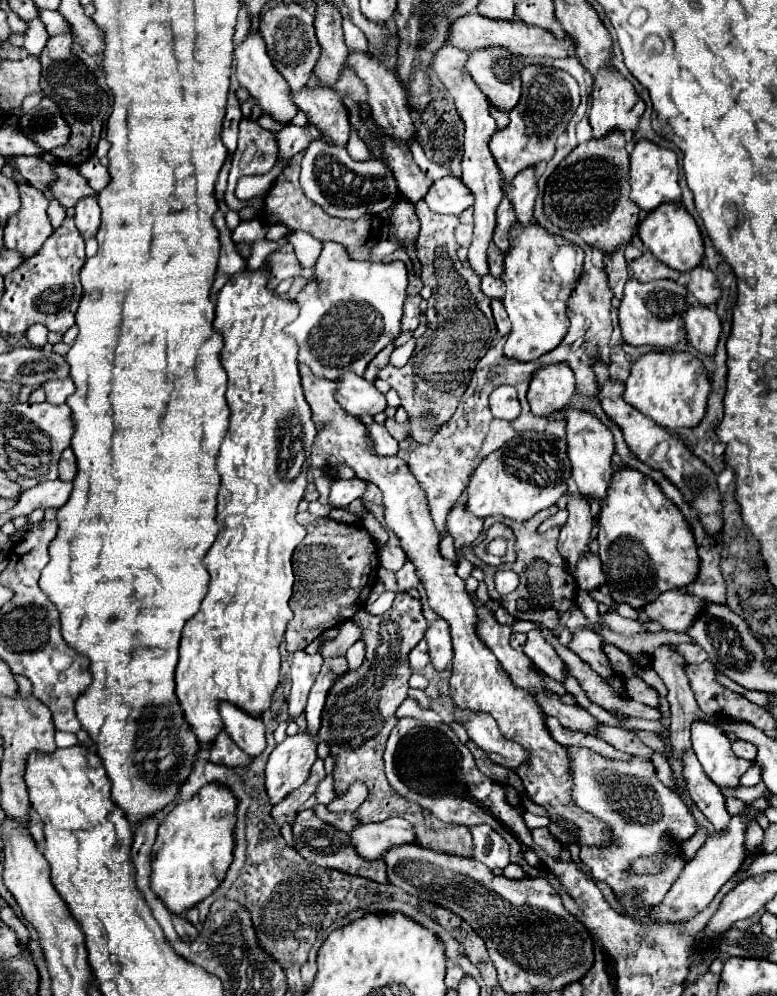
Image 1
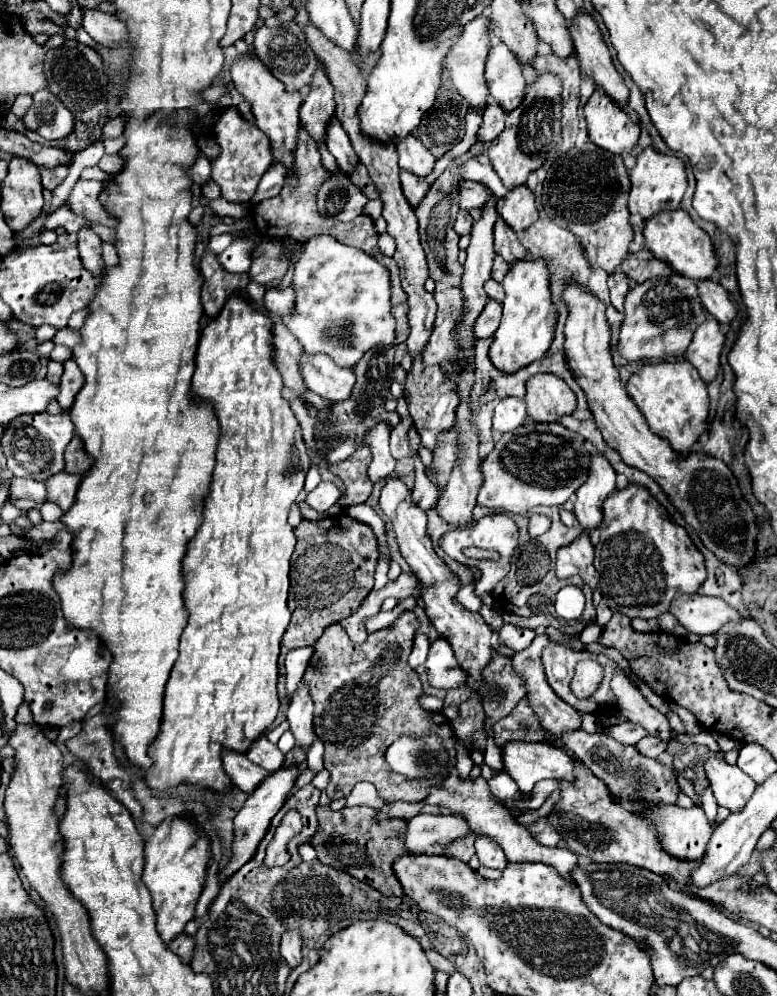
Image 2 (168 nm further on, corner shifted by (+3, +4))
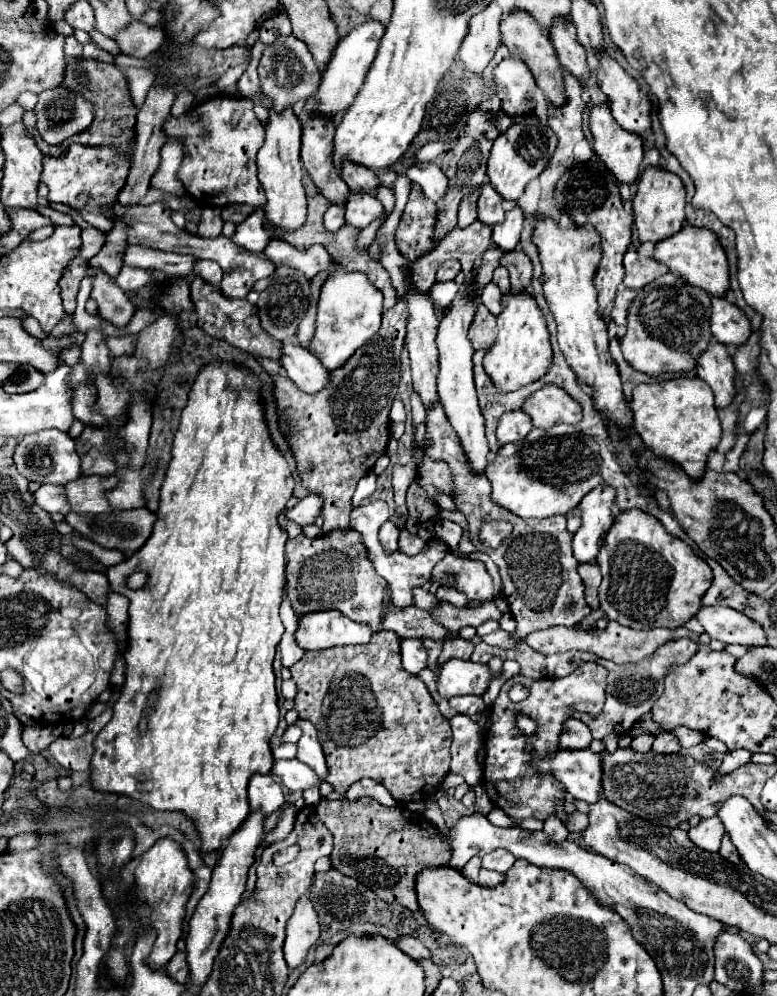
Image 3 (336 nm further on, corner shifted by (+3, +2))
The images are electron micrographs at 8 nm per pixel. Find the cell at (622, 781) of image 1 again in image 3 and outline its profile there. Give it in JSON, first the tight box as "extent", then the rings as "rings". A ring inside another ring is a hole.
{"extent":[689,816,725,852],"rings":[[[713,816],[713,818],[707,818],[707,820],[701,820],[699,826],[691,828],[689,832],[689,838],[703,850],[707,852],[719,852],[721,848],[721,838],[725,834],[725,826],[721,822],[721,818]]]}

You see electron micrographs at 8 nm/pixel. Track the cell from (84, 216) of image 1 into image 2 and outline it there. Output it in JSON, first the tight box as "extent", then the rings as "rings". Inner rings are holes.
{"extent":[77,228,105,278],"rings":[[[79,228],[77,236],[79,236],[77,246],[79,246],[85,268],[91,270],[95,278],[99,278],[105,268],[105,264],[101,260],[101,238],[91,228]]]}

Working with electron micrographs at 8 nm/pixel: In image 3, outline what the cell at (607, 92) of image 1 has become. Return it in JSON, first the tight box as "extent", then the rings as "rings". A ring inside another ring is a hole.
{"extent":[591,104,643,184],"rings":[[[599,104],[591,110],[591,134],[595,154],[605,162],[609,172],[621,184],[633,184],[639,176],[639,164],[643,160],[643,138],[623,130],[607,104]]]}

